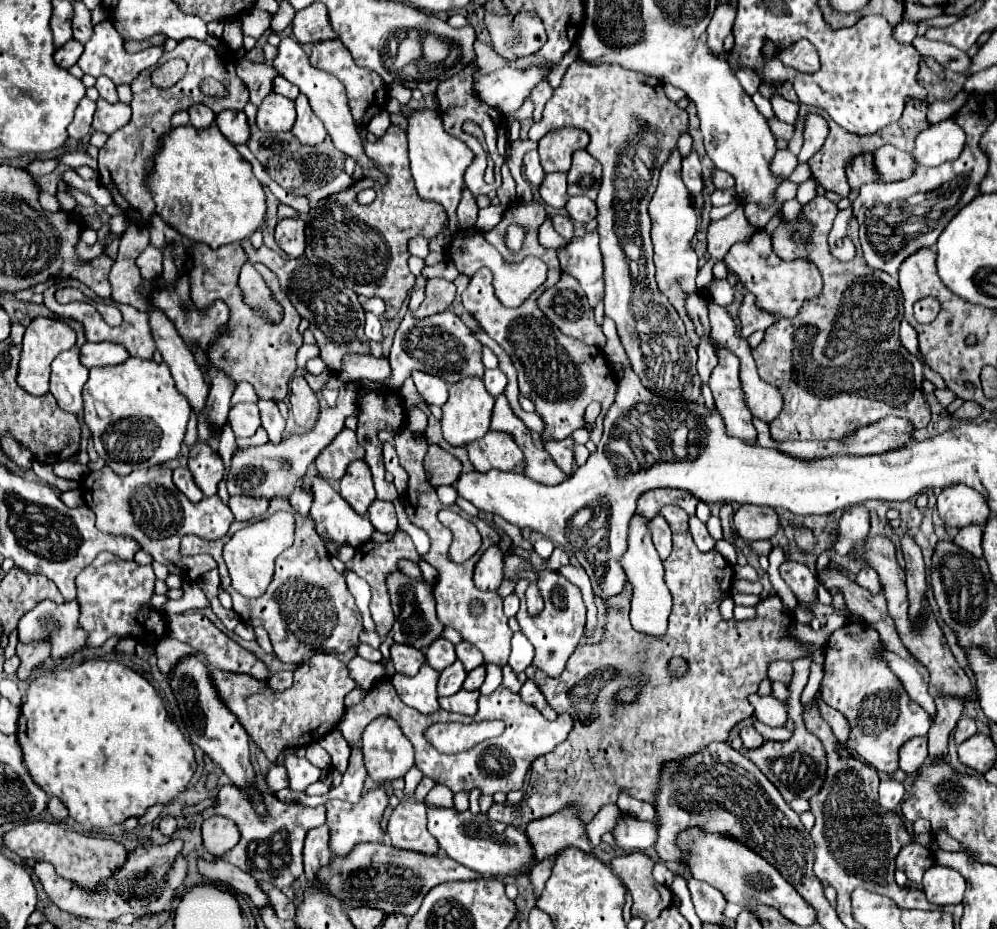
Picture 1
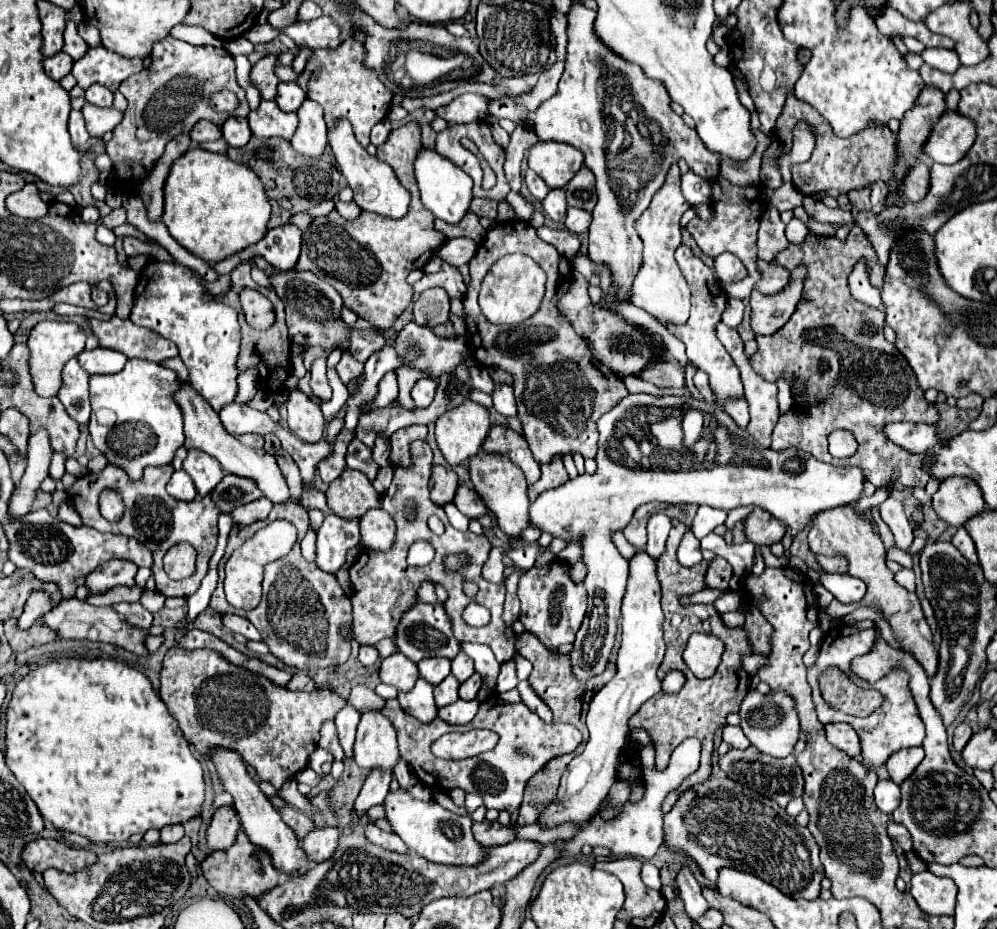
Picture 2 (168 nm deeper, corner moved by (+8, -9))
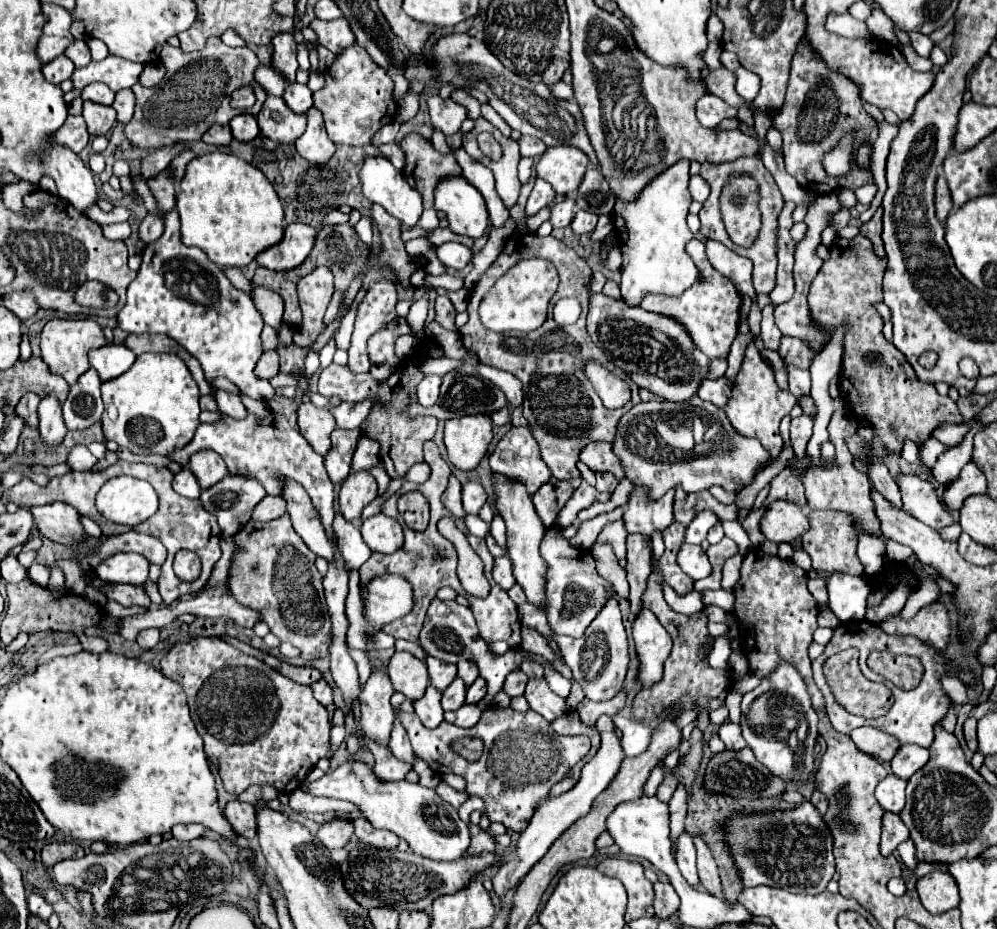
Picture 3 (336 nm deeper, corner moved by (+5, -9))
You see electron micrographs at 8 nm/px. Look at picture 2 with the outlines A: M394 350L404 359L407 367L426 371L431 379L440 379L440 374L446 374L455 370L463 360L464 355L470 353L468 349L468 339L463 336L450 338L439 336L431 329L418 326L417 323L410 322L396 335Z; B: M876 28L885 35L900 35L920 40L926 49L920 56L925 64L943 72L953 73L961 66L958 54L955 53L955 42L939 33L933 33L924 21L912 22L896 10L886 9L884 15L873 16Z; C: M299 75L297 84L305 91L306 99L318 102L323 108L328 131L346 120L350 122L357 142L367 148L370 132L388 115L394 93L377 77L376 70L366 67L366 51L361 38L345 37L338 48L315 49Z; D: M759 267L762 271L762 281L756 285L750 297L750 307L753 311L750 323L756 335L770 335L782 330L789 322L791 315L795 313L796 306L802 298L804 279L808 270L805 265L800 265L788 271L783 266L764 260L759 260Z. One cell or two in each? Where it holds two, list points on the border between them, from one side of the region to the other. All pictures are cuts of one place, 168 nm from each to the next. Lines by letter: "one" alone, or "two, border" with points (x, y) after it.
A: one
B: two, border (926, 48), (938, 46), (953, 49)
C: one
D: two, border (790, 271), (788, 282), (778, 291), (762, 293), (755, 289)

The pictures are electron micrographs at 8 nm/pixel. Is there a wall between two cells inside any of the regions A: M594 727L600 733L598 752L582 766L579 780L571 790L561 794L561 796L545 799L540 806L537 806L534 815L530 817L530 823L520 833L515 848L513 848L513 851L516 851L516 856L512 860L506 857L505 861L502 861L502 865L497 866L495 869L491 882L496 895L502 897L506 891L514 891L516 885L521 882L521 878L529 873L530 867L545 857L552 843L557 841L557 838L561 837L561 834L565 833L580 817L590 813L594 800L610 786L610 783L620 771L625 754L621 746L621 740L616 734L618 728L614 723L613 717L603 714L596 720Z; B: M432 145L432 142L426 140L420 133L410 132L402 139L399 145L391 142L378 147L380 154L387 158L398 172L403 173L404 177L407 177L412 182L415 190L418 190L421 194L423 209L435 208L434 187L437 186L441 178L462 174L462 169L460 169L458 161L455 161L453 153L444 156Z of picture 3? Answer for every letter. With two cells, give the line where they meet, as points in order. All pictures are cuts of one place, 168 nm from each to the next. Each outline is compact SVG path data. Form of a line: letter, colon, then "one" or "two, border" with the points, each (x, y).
A: one
B: two, border (399, 145), (405, 160), (402, 168), (403, 172)

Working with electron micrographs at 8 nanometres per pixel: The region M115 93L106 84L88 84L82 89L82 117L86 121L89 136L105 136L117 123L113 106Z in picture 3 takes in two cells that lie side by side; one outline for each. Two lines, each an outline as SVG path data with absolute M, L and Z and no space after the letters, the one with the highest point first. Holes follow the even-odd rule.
M102 83L88 84L88 86L82 89L81 94L82 100L91 100L105 106L112 105L115 100L114 97L115 93L106 84Z
M91 100L83 102L81 115L86 121L89 136L105 136L117 123L117 114L113 106L105 106Z

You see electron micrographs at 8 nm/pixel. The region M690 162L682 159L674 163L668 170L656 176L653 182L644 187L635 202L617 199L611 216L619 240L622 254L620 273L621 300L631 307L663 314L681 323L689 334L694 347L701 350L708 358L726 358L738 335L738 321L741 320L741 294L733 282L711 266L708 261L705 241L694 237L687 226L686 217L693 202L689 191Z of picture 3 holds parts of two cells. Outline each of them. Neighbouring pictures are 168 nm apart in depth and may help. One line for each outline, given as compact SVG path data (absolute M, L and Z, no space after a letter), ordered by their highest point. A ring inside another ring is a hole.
M682 159L674 163L668 170L656 176L653 182L644 187L635 202L625 202L617 199L611 216L614 220L615 231L619 240L622 254L620 273L621 300L631 307L640 307L642 299L651 294L661 294L668 297L679 297L685 290L692 287L699 279L695 262L687 254L685 247L694 237L687 226L686 217L693 202L689 191L690 162Z
M692 238L686 244L685 250L698 269L698 281L679 297L668 297L661 294L648 295L642 299L640 307L642 310L653 312L653 314L663 314L681 323L689 334L694 347L706 354L710 360L726 358L739 333L737 324L742 317L740 312L741 294L730 279L719 274L711 266L703 239Z

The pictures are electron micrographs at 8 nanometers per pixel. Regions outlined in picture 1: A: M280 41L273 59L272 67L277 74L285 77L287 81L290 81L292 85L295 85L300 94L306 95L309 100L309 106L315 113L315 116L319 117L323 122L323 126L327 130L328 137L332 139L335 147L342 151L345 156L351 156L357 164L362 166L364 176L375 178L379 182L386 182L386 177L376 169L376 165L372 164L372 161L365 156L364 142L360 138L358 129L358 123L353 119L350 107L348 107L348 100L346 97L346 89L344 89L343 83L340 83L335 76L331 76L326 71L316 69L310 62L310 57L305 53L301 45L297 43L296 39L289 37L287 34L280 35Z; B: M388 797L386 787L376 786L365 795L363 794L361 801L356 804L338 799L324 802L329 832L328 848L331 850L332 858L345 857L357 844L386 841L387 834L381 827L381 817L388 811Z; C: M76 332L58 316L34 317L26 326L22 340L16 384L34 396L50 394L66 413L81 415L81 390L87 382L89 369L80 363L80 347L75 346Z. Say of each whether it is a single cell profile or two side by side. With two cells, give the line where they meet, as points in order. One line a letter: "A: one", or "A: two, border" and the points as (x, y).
A: one
B: one
C: two, border (74, 346), (63, 350), (50, 363), (48, 393)

